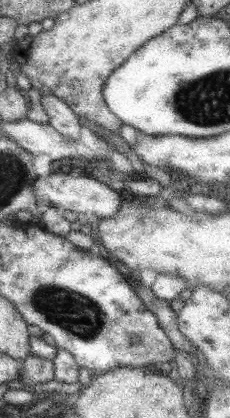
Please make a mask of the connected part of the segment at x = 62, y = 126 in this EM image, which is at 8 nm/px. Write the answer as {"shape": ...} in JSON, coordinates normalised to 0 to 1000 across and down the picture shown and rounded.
{"shape":[[[183,225],[183,254],[213,280],[213,297],[270,325],[309,337],[339,337],[352,325],[357,294],[343,280],[304,261],[300,249],[230,225]]]}

